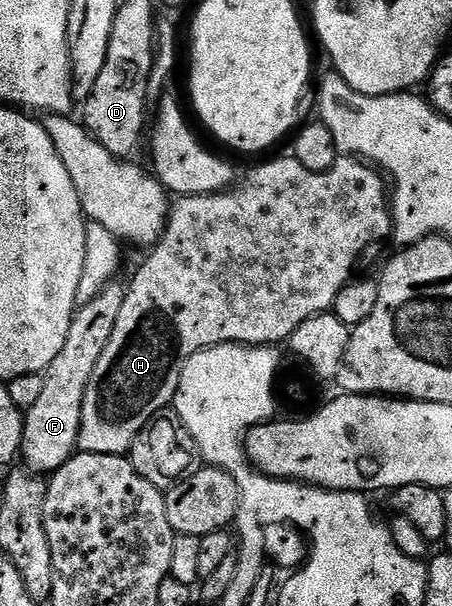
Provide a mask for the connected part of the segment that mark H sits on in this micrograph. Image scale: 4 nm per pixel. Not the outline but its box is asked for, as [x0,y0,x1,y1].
[77,154,393,456]

